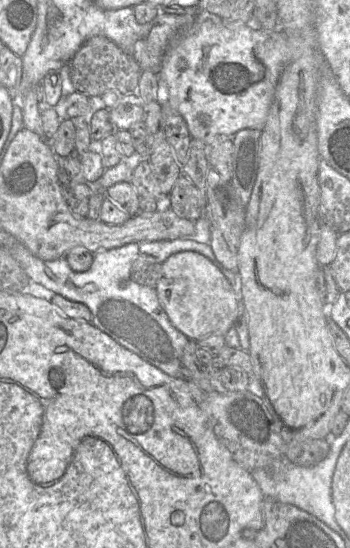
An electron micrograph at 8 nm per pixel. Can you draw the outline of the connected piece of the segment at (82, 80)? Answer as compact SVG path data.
M104 36L88 39L72 57L69 70L74 89L87 97L101 96L107 91L138 96L137 85L141 68L130 55Z

